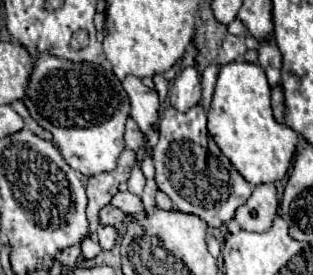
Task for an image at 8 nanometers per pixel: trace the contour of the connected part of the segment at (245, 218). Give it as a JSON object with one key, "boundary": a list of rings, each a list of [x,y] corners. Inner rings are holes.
{"boundary":[[[265,183],[265,185],[257,185],[253,189],[253,195],[247,199],[247,203],[243,203],[237,213],[235,219],[237,223],[245,229],[245,231],[267,231],[277,215],[277,193],[275,193],[275,185],[273,183]]]}

